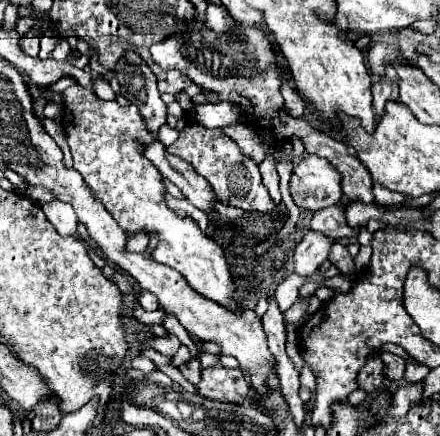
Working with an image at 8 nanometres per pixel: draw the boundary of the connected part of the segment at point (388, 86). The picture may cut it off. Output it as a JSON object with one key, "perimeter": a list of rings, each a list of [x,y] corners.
{"perimeter":[[[386,67],[384,77],[380,77],[374,85],[372,85],[372,95],[374,95],[374,113],[376,117],[380,117],[380,113],[384,111],[384,103],[398,99],[398,75],[394,67]]]}

